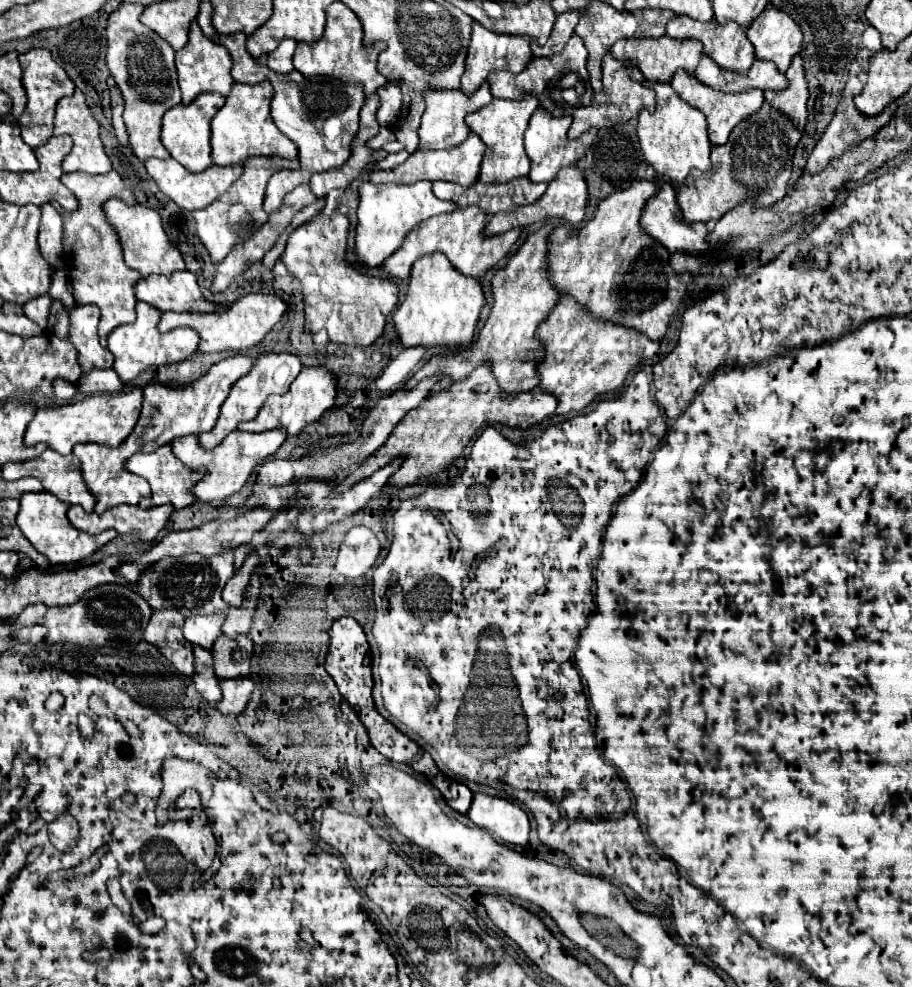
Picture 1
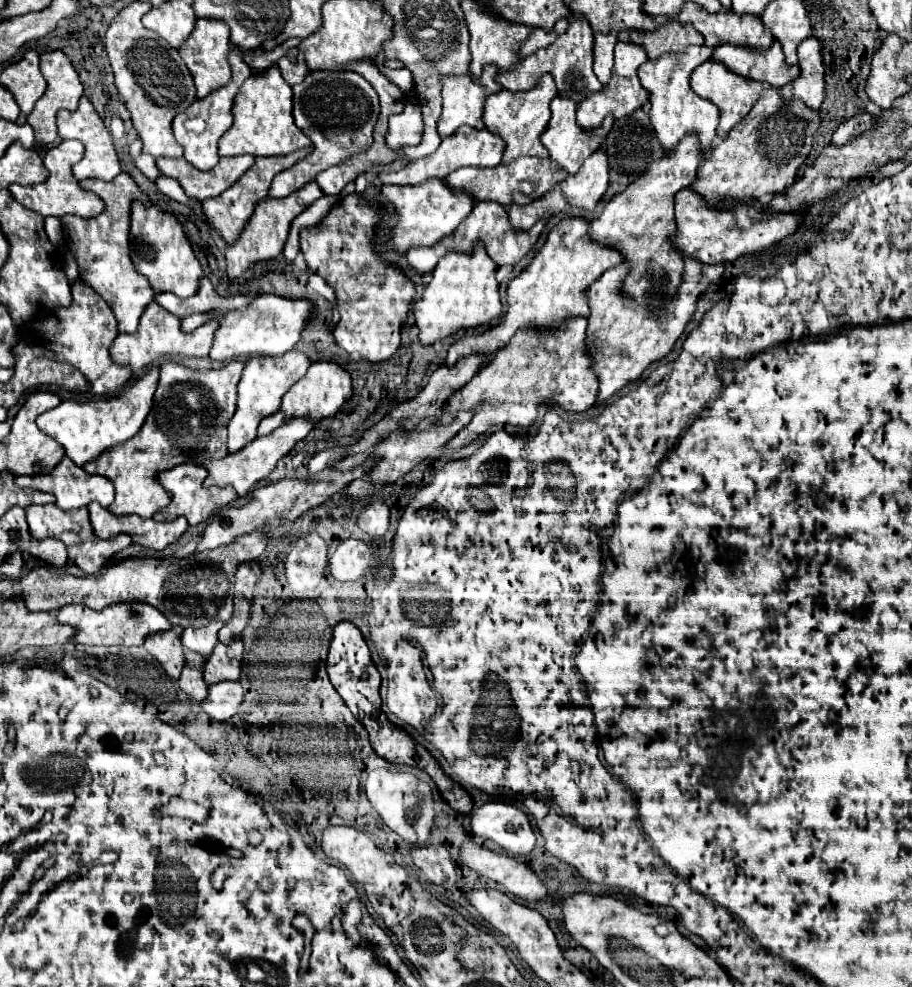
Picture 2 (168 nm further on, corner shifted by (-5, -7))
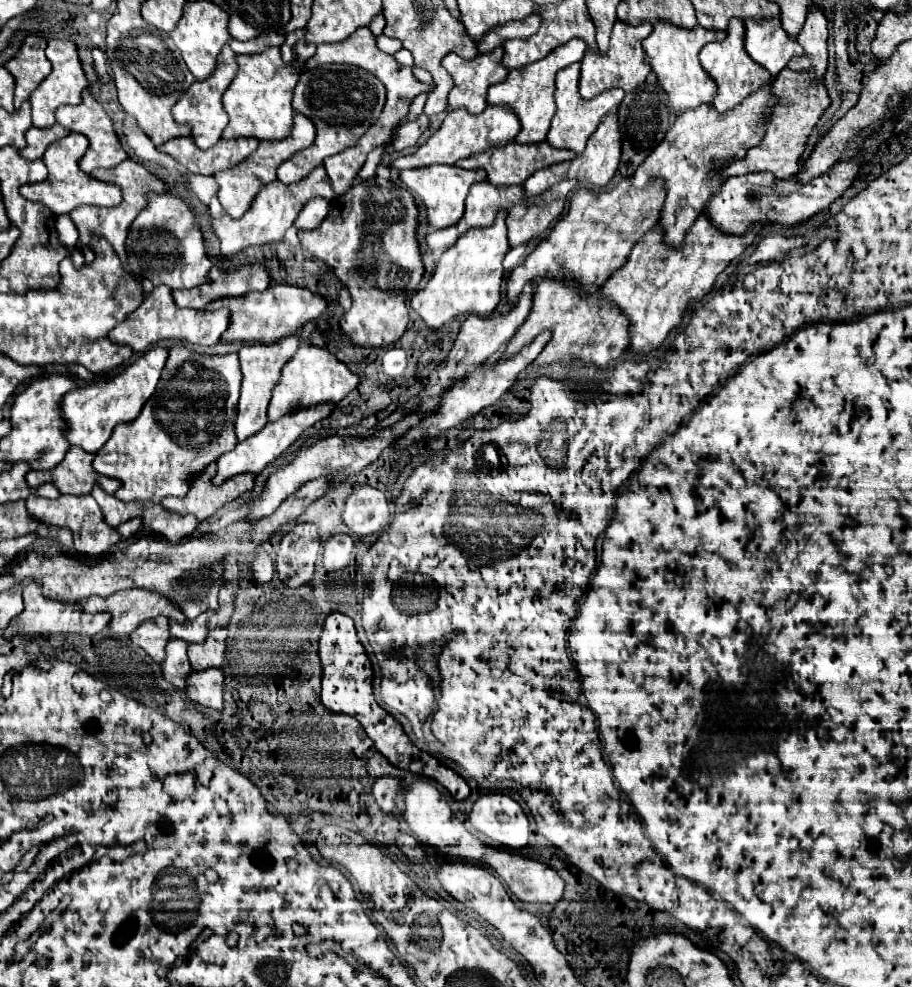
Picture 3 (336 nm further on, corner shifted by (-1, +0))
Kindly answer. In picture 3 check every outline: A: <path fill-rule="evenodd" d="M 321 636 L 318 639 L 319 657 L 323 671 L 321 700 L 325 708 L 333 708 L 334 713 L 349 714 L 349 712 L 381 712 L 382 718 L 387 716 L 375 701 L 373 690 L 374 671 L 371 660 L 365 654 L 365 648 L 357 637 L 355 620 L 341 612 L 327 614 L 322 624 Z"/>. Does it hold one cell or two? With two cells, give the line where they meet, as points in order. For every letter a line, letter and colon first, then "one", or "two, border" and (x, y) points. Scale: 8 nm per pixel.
A: one

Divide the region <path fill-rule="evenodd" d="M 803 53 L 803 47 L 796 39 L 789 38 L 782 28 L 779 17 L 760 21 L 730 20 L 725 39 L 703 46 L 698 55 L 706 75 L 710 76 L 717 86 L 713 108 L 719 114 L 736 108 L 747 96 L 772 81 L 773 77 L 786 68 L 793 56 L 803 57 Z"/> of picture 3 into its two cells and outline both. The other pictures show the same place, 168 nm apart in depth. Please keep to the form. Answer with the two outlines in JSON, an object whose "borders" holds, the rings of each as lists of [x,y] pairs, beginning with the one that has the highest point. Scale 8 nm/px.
{"borders":[[[[773,17],[769,20],[744,20],[745,33],[743,38],[743,47],[745,52],[752,57],[756,64],[765,68],[772,77],[777,76],[783,68],[786,68],[791,58],[803,57],[804,49],[797,43],[796,39],[789,38],[784,28],[781,26],[779,17]]],[[[739,19],[730,20],[726,28],[725,39],[717,42],[710,42],[699,51],[699,62],[705,70],[706,75],[713,79],[717,86],[717,96],[713,102],[713,108],[719,114],[723,114],[741,104],[747,96],[757,92],[772,81],[772,75],[765,68],[756,64],[752,57],[749,57],[743,47],[745,33],[744,21]]]]}

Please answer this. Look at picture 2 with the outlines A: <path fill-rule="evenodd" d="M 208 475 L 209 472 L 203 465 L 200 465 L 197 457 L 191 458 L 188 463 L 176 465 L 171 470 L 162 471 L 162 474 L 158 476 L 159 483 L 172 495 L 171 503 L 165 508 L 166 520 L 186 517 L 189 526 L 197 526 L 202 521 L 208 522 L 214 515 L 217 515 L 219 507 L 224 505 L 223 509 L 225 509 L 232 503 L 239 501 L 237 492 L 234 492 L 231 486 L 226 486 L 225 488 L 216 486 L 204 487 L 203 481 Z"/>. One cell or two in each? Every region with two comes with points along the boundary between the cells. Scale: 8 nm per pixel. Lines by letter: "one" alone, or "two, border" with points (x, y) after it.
A: one

